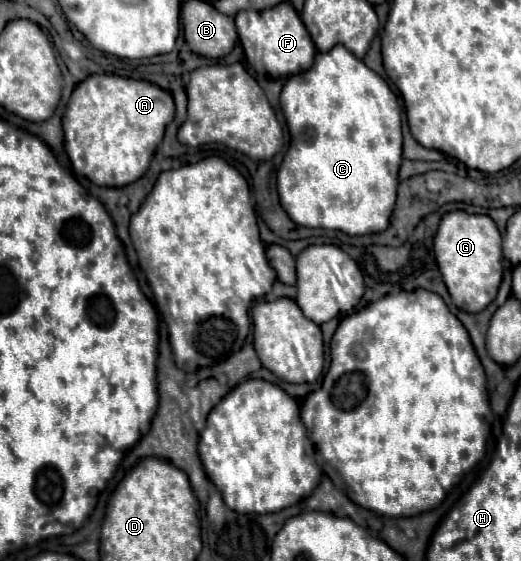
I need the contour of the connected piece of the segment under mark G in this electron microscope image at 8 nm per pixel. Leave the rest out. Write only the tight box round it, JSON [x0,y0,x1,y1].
[435,211,503,313]

